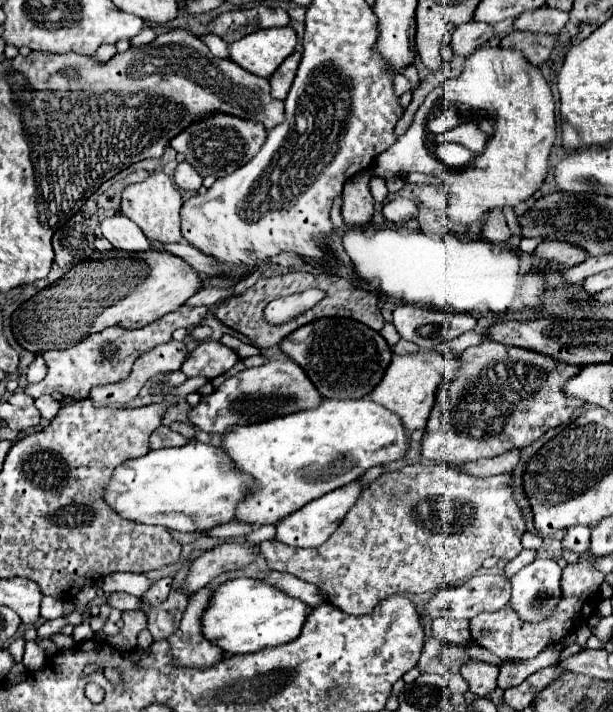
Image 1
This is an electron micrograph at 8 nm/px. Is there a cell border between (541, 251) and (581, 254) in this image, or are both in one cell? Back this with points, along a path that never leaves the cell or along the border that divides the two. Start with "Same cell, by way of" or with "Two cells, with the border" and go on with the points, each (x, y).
Same cell, by way of (561, 252)

